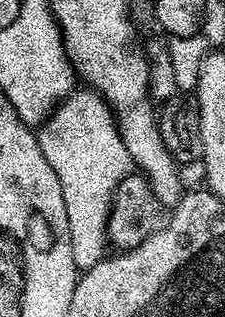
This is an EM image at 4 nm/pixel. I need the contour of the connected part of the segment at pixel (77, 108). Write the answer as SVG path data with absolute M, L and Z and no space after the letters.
M80 87L68 94L39 126L38 136L46 163L54 167L58 183L62 183L62 199L66 199L66 223L70 223L70 247L74 247L77 270L94 267L104 260L109 248L108 213L112 210L112 196L118 183L127 173L133 172L134 162L126 143L122 143L120 128L116 126L114 110L99 93Z

